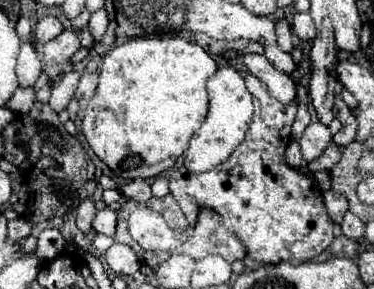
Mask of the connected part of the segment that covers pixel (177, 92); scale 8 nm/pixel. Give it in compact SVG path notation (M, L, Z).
M136 38L110 50L100 66L96 96L88 102L82 118L82 132L94 150L118 178L152 178L170 170L186 152L188 140L202 126L208 114L206 80L218 70L214 58L186 38Z

